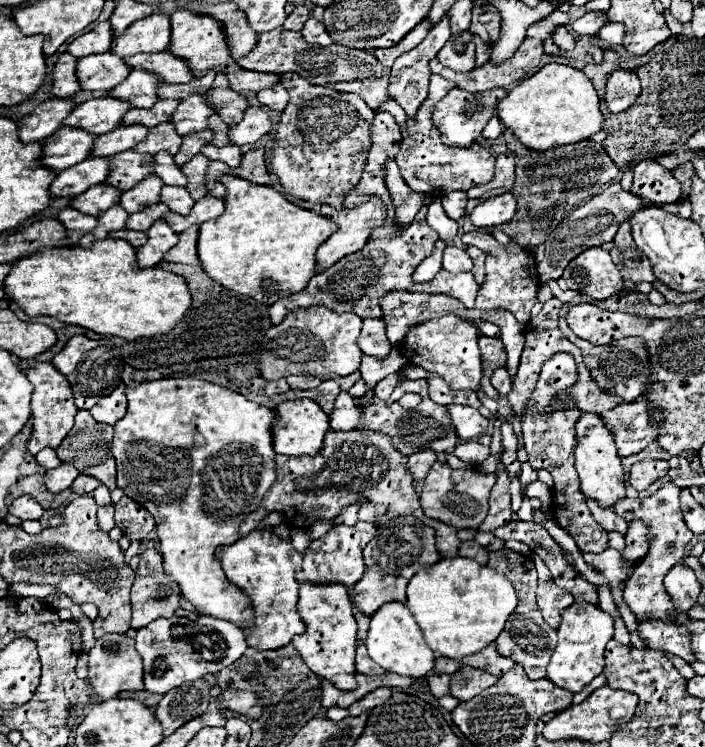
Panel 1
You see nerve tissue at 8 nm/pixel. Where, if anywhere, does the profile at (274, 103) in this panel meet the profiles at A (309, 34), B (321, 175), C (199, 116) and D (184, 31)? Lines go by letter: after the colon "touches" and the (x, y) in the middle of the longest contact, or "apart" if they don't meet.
A: apart
B: touches (288, 95)
C: apart
D: touches (267, 87)

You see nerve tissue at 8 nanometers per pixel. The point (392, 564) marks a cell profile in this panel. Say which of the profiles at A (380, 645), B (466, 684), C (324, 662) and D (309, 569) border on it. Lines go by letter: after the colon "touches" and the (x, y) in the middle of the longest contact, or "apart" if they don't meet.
A: touches (386, 603)
B: apart
C: touches (351, 599)
D: touches (364, 568)

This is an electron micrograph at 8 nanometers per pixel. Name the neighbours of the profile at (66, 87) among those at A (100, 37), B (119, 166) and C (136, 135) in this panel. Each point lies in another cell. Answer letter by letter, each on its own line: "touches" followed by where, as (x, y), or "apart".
A: touches (71, 55)
B: apart
C: apart

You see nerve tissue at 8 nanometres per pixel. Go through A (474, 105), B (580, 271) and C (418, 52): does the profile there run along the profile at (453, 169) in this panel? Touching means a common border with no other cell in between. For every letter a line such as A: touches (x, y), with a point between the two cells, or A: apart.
A: touches (440, 132)
B: apart
C: touches (426, 97)

